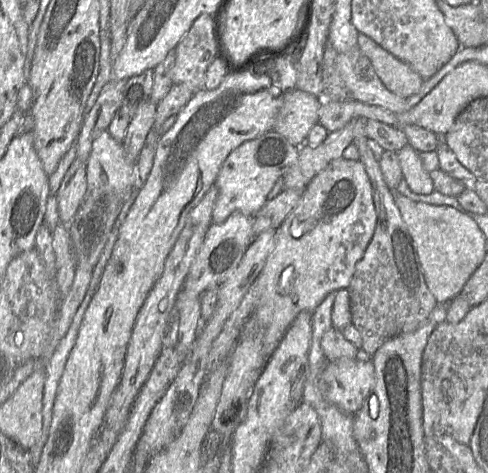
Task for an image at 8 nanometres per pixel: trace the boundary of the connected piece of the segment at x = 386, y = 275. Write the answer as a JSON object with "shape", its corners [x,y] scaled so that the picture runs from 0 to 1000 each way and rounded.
{"shape":[[[723,252],[721,302],[736,321],[736,340],[756,374],[770,444],[770,480],[744,543],[730,558],[711,609],[717,628],[721,687],[742,712],[740,740],[754,755],[795,719],[846,702],[879,677],[895,634],[879,613],[846,512],[816,438],[805,406],[793,395],[779,351],[754,309],[748,260],[754,252]]]}

